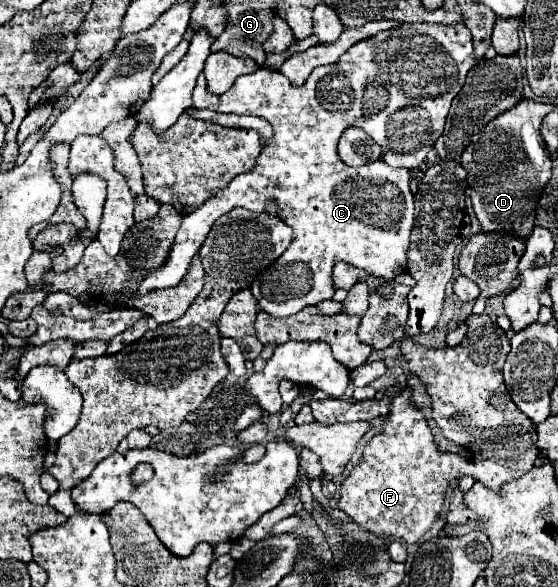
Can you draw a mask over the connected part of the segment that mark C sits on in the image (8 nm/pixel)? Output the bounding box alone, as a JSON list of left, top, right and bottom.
[137,23,477,318]

